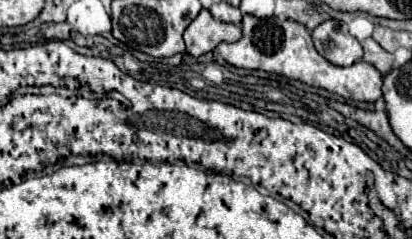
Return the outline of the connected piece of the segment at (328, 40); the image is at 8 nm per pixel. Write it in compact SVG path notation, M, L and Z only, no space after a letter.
M327 20L319 24L313 32L313 42L317 52L337 66L351 66L363 56L359 40L347 32L347 24L339 20Z

